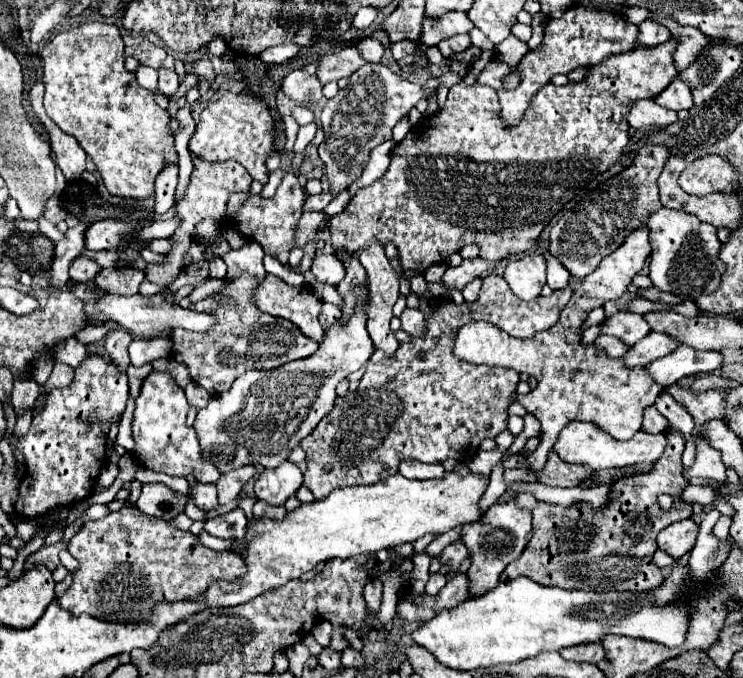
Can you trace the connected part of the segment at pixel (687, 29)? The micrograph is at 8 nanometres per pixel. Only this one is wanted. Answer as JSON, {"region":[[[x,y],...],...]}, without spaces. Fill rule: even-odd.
{"region":[[[651,14],[651,20],[657,20],[665,26],[671,28],[671,36],[679,38],[679,46],[675,50],[675,66],[677,66],[677,72],[685,72],[701,54],[705,48],[711,48],[715,46],[713,38],[701,34],[699,30],[693,30],[691,26],[679,26],[677,22],[673,22],[671,18],[665,18],[663,14]]]}

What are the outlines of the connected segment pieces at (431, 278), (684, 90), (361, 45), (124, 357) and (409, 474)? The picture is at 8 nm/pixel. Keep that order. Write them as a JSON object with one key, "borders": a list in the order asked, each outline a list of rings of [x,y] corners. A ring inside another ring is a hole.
{"borders":[[[[444,263],[432,265],[425,273],[424,277],[427,282],[434,283],[439,281],[446,272],[448,266]]],[[[675,78],[663,92],[659,92],[653,98],[659,106],[665,106],[669,110],[681,110],[681,108],[691,108],[693,106],[693,98],[691,98],[691,90],[689,86],[681,80]]],[[[363,38],[359,42],[355,42],[355,48],[359,50],[359,54],[369,62],[379,62],[383,56],[383,46],[381,42],[377,42],[375,38]]],[[[111,330],[111,332],[105,336],[105,348],[107,348],[111,360],[113,360],[121,370],[125,370],[125,366],[129,364],[127,346],[129,346],[131,340],[133,340],[133,336],[131,336],[127,330]]],[[[419,460],[401,462],[399,472],[405,478],[413,478],[413,480],[439,480],[445,474],[441,464],[421,464]]]]}

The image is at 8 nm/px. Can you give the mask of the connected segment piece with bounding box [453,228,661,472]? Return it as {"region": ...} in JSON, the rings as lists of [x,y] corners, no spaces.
{"region":[[[633,230],[625,238],[621,248],[605,256],[589,276],[569,278],[573,296],[563,308],[561,318],[555,326],[537,332],[533,338],[513,338],[495,324],[483,320],[469,322],[459,328],[453,350],[459,360],[471,364],[511,368],[519,374],[523,372],[537,380],[537,388],[530,393],[514,394],[514,401],[522,404],[541,422],[541,444],[533,454],[527,456],[527,466],[531,470],[537,472],[545,466],[547,452],[553,448],[559,430],[571,420],[591,422],[617,440],[629,440],[637,430],[641,430],[641,414],[645,406],[655,402],[657,394],[661,392],[661,386],[657,386],[657,382],[653,382],[653,378],[649,378],[643,368],[625,368],[619,358],[605,358],[605,354],[601,354],[601,350],[597,350],[593,344],[583,346],[581,336],[577,336],[577,330],[593,308],[603,306],[607,300],[617,300],[627,290],[631,278],[639,274],[649,254],[649,230]]]}

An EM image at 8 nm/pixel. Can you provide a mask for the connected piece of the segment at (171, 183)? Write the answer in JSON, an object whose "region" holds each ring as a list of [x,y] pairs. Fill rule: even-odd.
{"region":[[[167,166],[155,180],[155,204],[153,206],[155,214],[165,214],[173,206],[175,186],[177,186],[177,166]]]}

